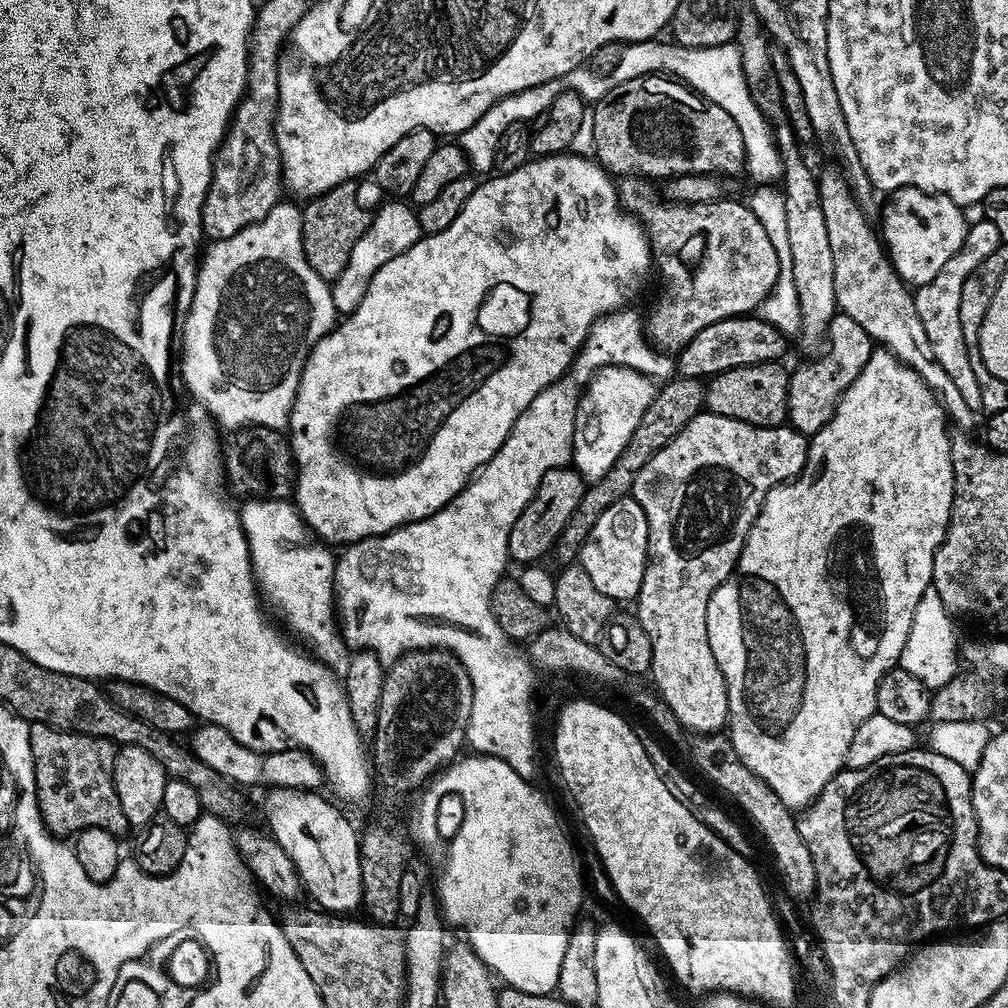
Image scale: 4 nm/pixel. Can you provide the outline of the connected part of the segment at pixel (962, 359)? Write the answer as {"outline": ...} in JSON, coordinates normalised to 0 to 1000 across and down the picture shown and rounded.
{"outline":[[[971,216],[959,223],[956,239],[952,247],[923,276],[923,280],[912,283],[908,287],[909,307],[911,315],[915,315],[915,327],[919,327],[919,335],[923,335],[923,347],[927,347],[927,355],[931,355],[931,363],[942,371],[942,379],[950,383],[950,391],[962,403],[968,407],[976,400],[976,389],[972,386],[970,375],[966,375],[966,363],[962,363],[962,351],[958,347],[958,335],[954,331],[954,318],[951,308],[954,303],[954,284],[958,276],[966,271],[966,268],[977,260],[978,256],[990,248],[994,241],[990,232],[990,224],[979,216]]]}

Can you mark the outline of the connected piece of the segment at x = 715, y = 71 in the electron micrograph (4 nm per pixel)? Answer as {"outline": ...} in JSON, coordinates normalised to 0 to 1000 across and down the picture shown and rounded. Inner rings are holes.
{"outline":[[[652,39],[632,40],[621,48],[619,63],[607,71],[592,71],[583,65],[571,67],[562,77],[562,83],[574,93],[581,101],[595,99],[609,86],[619,79],[628,79],[634,75],[645,75],[659,72],[683,84],[688,91],[693,91],[698,98],[708,105],[716,105],[724,117],[732,125],[738,141],[740,171],[755,184],[762,185],[773,180],[778,173],[778,159],[774,156],[774,148],[770,146],[770,137],[764,121],[751,105],[744,89],[740,73],[736,69],[736,54],[729,43],[703,48],[679,48],[673,43],[655,46]]]}

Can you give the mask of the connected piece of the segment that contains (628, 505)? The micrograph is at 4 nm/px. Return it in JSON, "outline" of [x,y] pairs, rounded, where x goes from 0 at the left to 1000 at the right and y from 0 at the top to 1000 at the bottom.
{"outline":[[[626,491],[617,493],[609,502],[597,506],[593,518],[589,518],[589,526],[581,534],[577,542],[573,559],[585,569],[585,577],[597,585],[608,597],[615,595],[630,596],[635,588],[639,563],[643,557],[643,519],[641,510],[637,510],[637,502],[627,495]]]}

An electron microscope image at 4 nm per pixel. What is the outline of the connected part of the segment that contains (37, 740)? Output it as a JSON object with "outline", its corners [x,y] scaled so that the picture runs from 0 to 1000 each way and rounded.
{"outline":[[[29,717],[31,769],[36,771],[36,795],[48,824],[61,831],[89,820],[112,827],[128,824],[129,818],[113,784],[116,739],[105,732],[59,726],[45,718]]]}

